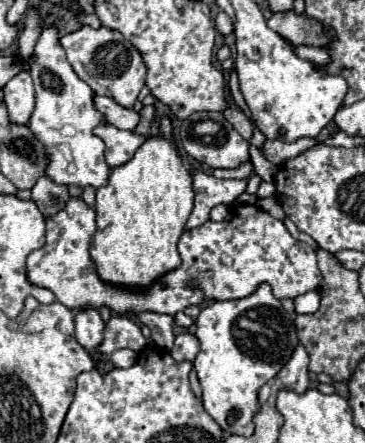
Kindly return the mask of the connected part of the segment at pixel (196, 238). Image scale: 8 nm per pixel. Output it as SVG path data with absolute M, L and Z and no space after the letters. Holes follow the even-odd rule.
M72 197L60 213L52 215L46 221L44 247L28 255L26 265L30 283L50 289L56 299L70 309L108 305L114 313L120 315L142 311L176 315L188 305L248 297L262 283L268 283L278 299L294 299L302 293L314 291L322 281L322 273L316 263L316 251L308 243L300 243L298 239L294 239L282 225L282 221L274 219L256 205L234 205L230 207L230 215L224 221L206 221L196 229L184 231L178 241L182 265L160 277L146 291L112 287L98 279L88 253L94 233L94 209L90 209L82 199ZM222 253L228 253L234 259L232 267L224 267L220 263Z

